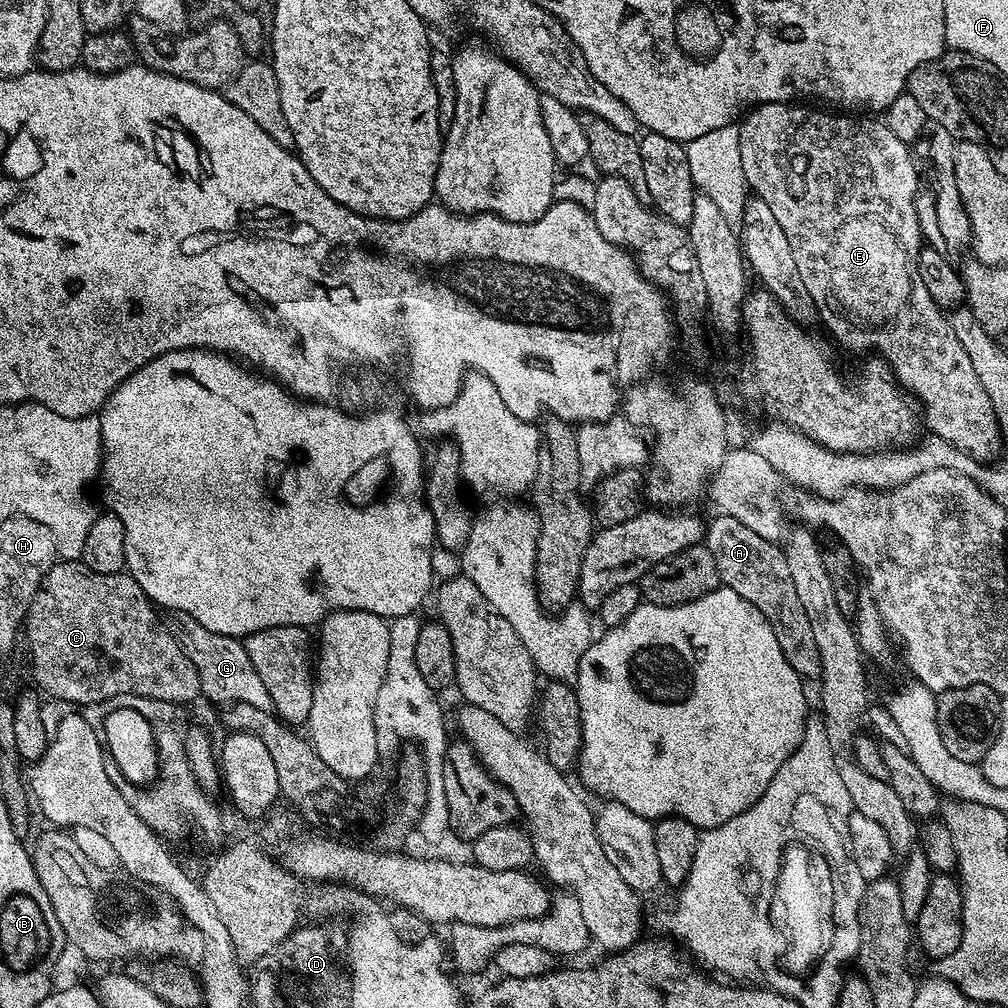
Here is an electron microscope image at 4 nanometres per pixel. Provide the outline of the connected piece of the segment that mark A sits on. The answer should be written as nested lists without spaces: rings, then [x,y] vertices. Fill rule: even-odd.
[[[716,514],[713,517],[712,521],[710,519],[707,521],[703,543],[710,550],[710,554],[714,554],[714,566],[718,566],[721,585],[742,594],[742,598],[746,598],[746,602],[750,602],[755,608],[762,610],[762,614],[770,621],[777,636],[787,638],[791,632],[796,632],[799,628],[801,631],[800,603],[794,594],[794,582],[790,582],[790,566],[786,566],[786,558],[781,545],[754,534],[754,530],[742,526],[738,522],[738,518],[730,518],[723,514]]]

